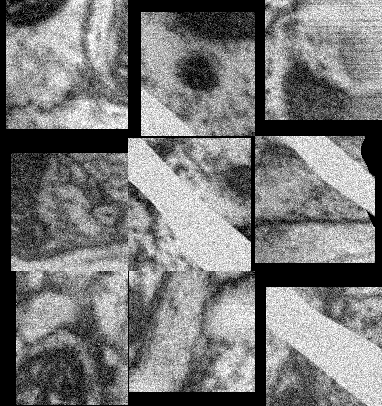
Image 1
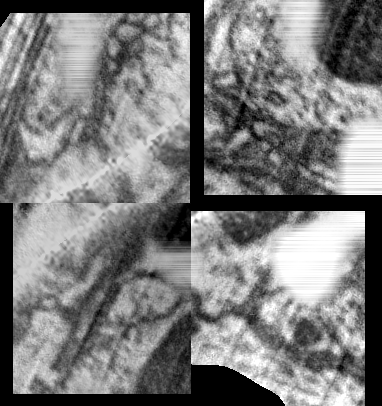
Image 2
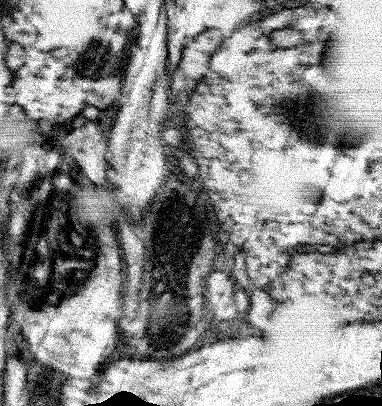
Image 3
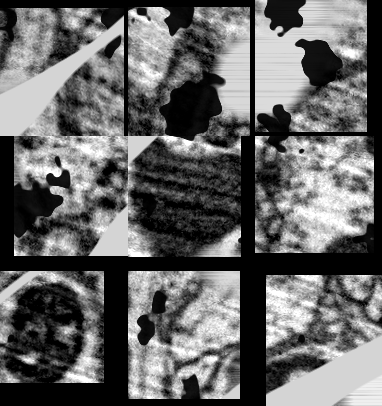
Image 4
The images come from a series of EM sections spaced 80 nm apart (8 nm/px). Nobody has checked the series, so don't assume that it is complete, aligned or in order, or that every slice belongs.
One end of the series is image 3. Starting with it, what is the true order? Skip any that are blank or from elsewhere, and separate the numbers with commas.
3, 1, 4, 2

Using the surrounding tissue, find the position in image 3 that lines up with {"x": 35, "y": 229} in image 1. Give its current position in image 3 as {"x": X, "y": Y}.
{"x": 170, "y": 326}

